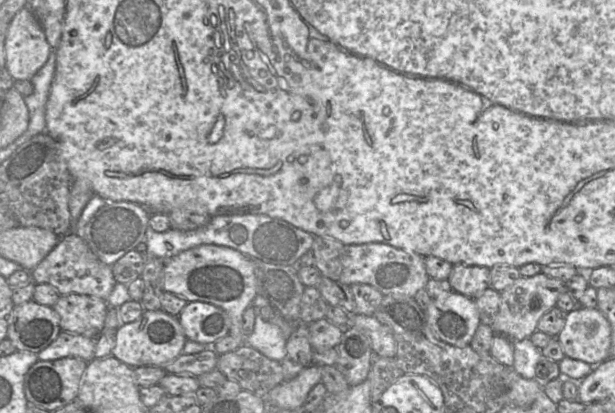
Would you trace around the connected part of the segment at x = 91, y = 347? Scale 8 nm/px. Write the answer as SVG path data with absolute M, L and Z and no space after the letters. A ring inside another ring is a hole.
M62 331L57 338L37 355L40 361L60 358L80 358L90 362L95 358L96 337Z

